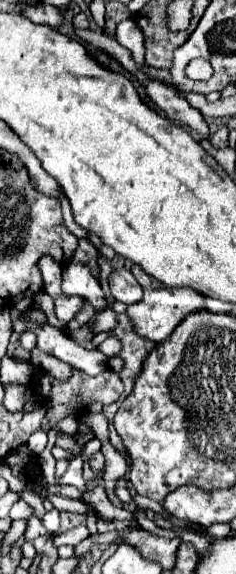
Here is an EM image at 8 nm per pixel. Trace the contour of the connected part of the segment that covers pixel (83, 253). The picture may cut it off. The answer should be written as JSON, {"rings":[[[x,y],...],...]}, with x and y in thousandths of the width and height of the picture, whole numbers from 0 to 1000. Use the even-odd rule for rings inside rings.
{"rings":[[[339,416],[339,427],[331,427],[331,434],[322,434],[322,441],[305,444],[305,451],[297,451],[297,455],[314,455],[314,458],[364,458],[364,462],[390,469],[398,483],[415,483],[407,434],[398,434],[398,427],[390,427],[381,420],[364,420],[364,416]]]}

